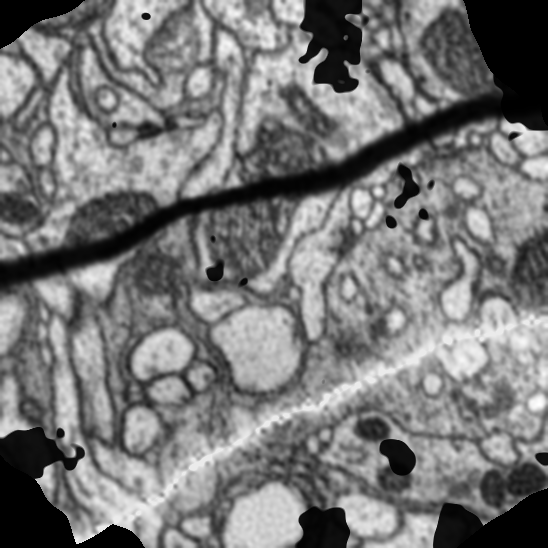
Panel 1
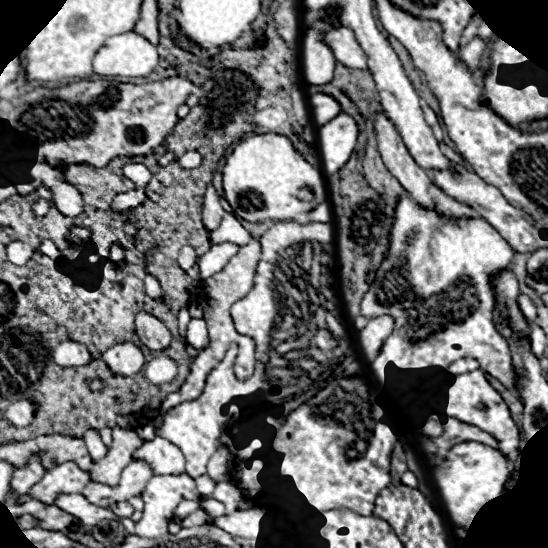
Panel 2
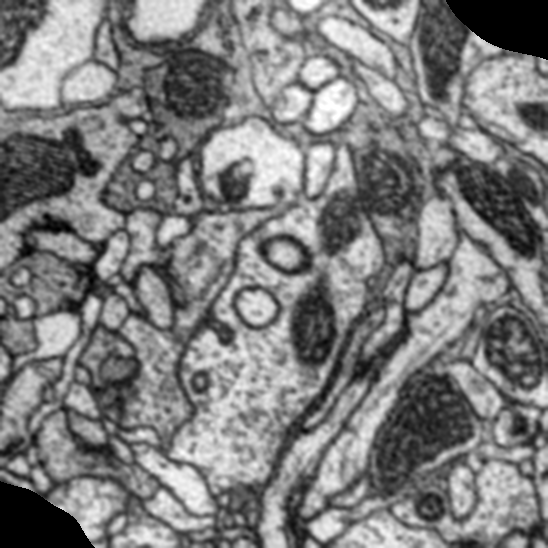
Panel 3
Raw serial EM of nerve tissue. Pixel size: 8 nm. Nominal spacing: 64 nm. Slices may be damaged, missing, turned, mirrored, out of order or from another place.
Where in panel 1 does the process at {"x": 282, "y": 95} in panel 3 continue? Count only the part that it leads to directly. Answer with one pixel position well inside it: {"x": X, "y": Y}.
{"x": 200, "y": 376}

